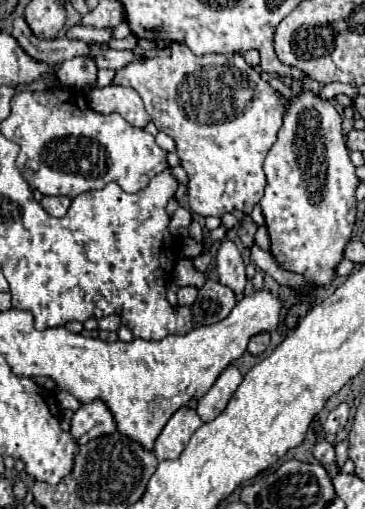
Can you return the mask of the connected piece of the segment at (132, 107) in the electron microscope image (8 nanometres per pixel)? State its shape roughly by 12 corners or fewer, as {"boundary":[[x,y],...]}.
{"boundary":[[95,88],[89,106],[117,112],[135,128],[151,120],[133,88]]}

